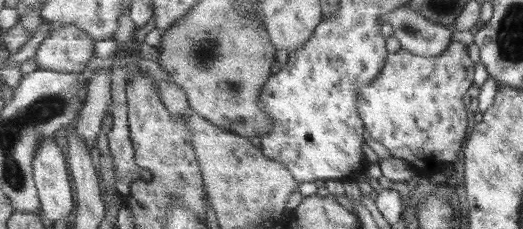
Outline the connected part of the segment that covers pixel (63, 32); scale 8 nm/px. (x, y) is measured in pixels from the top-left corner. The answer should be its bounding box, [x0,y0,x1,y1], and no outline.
[35,24,95,75]

